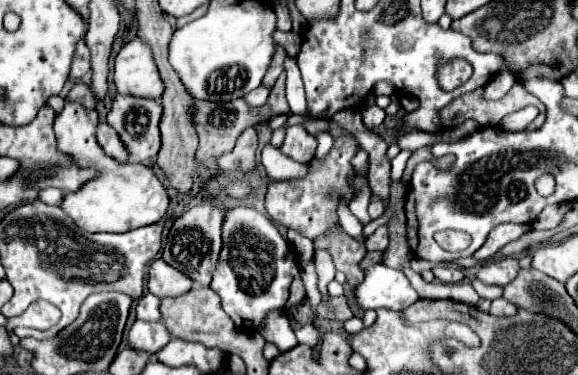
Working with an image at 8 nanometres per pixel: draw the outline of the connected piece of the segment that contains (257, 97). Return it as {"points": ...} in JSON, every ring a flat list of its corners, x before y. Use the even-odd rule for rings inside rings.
{"points":[[261,85,261,87,253,89,253,93,247,93,243,99,245,99,245,103,247,103,249,107,261,107,261,105,267,101,267,95,269,95,269,89]]}

